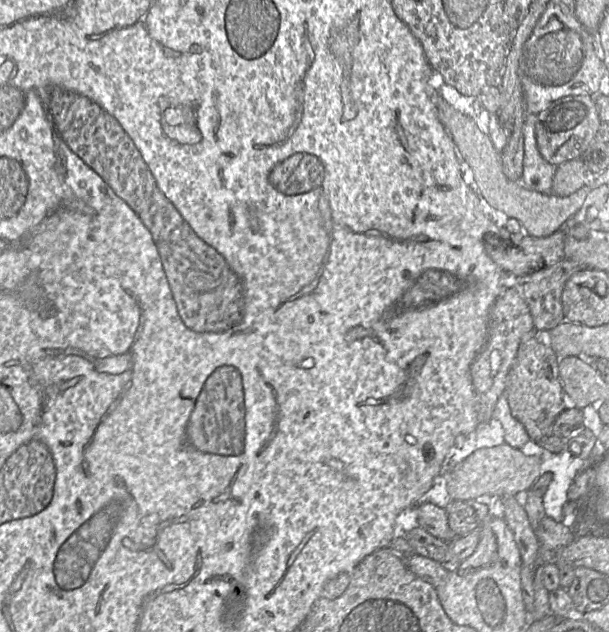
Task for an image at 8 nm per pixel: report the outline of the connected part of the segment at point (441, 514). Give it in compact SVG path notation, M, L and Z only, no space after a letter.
M421 500L414 507L417 510L418 525L421 528L447 543L456 538L449 527L448 516L444 508Z

